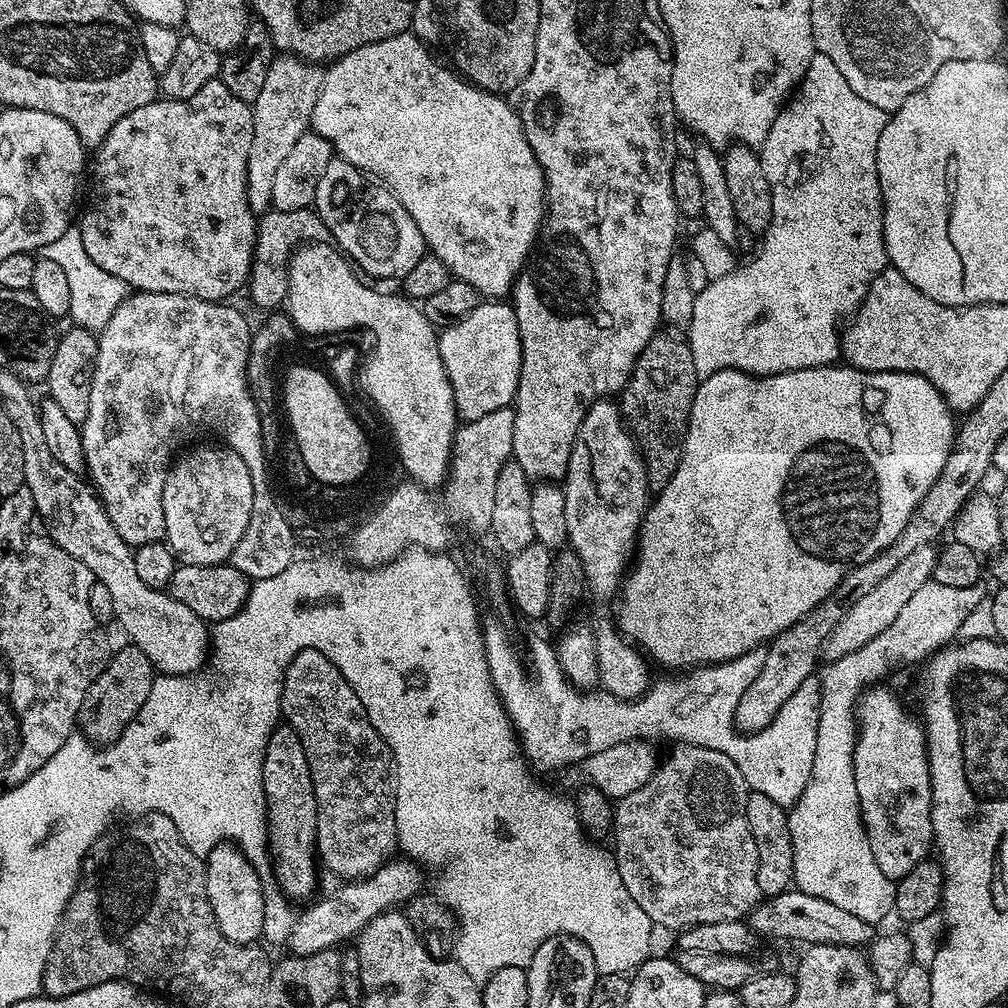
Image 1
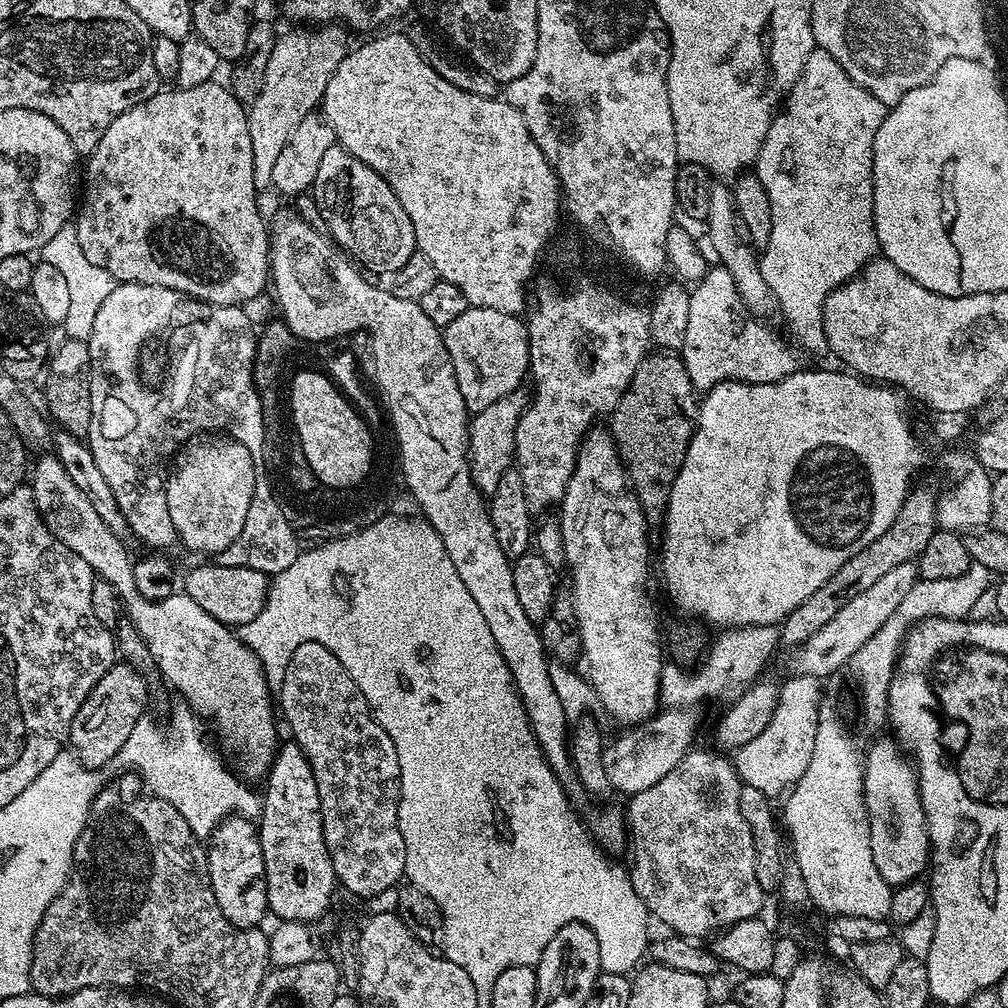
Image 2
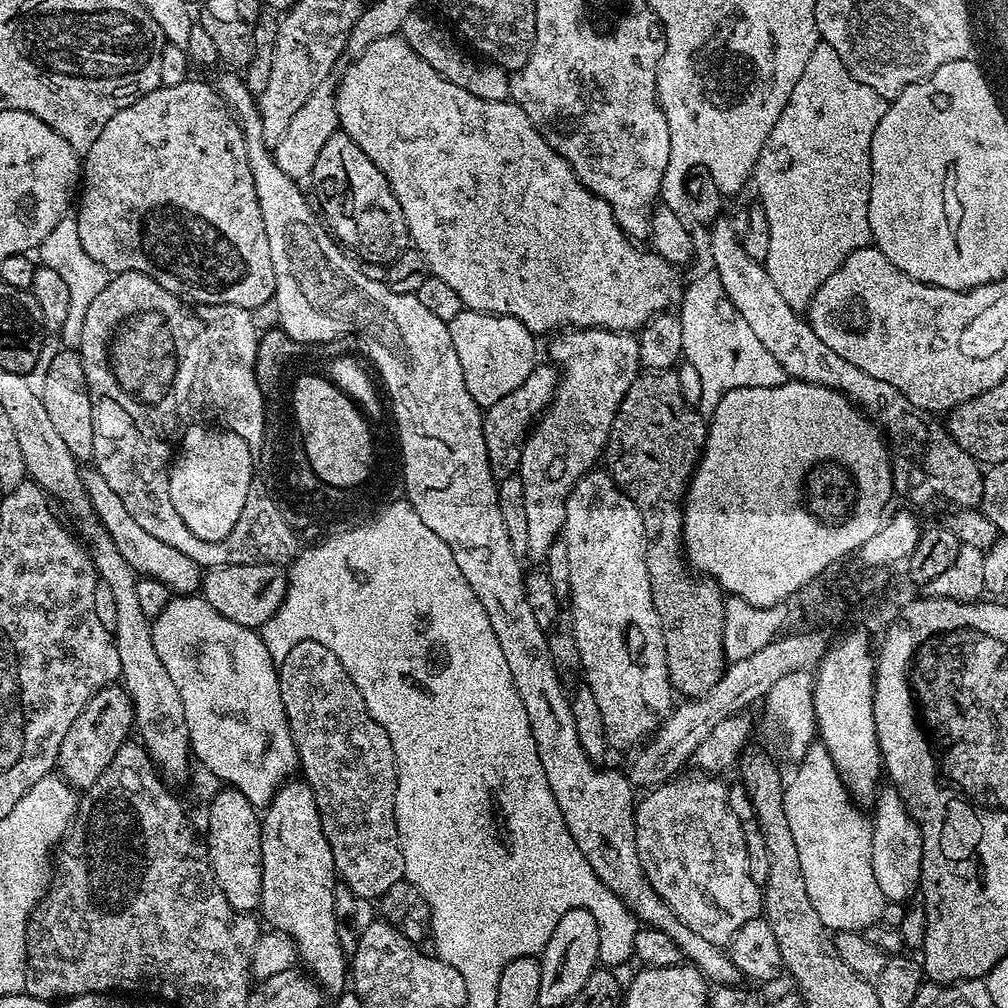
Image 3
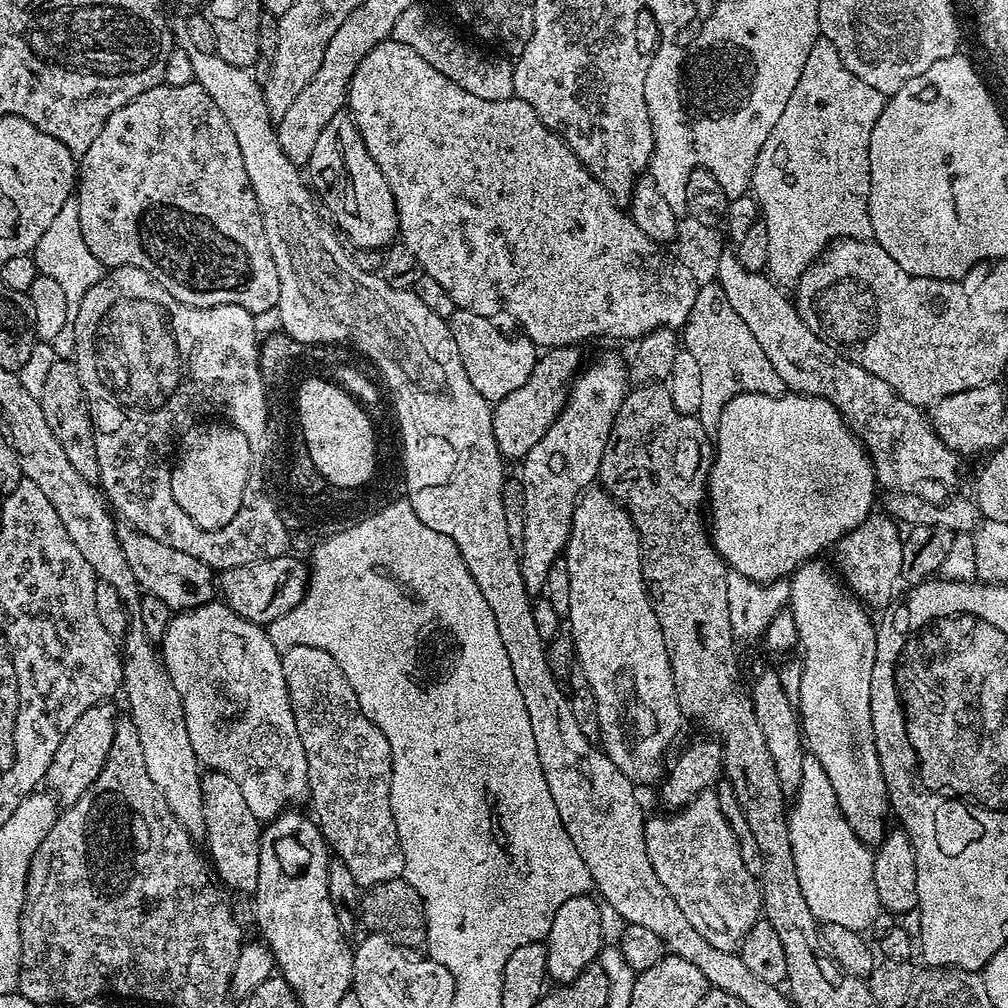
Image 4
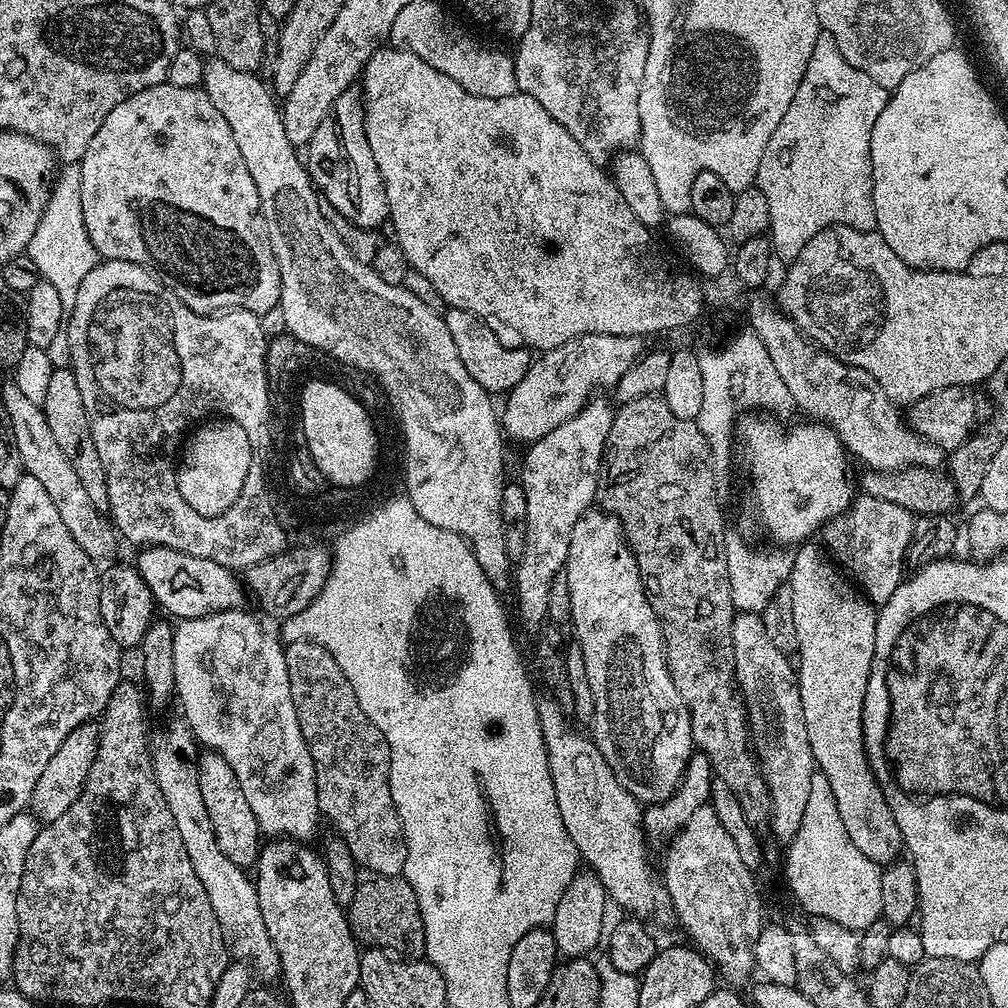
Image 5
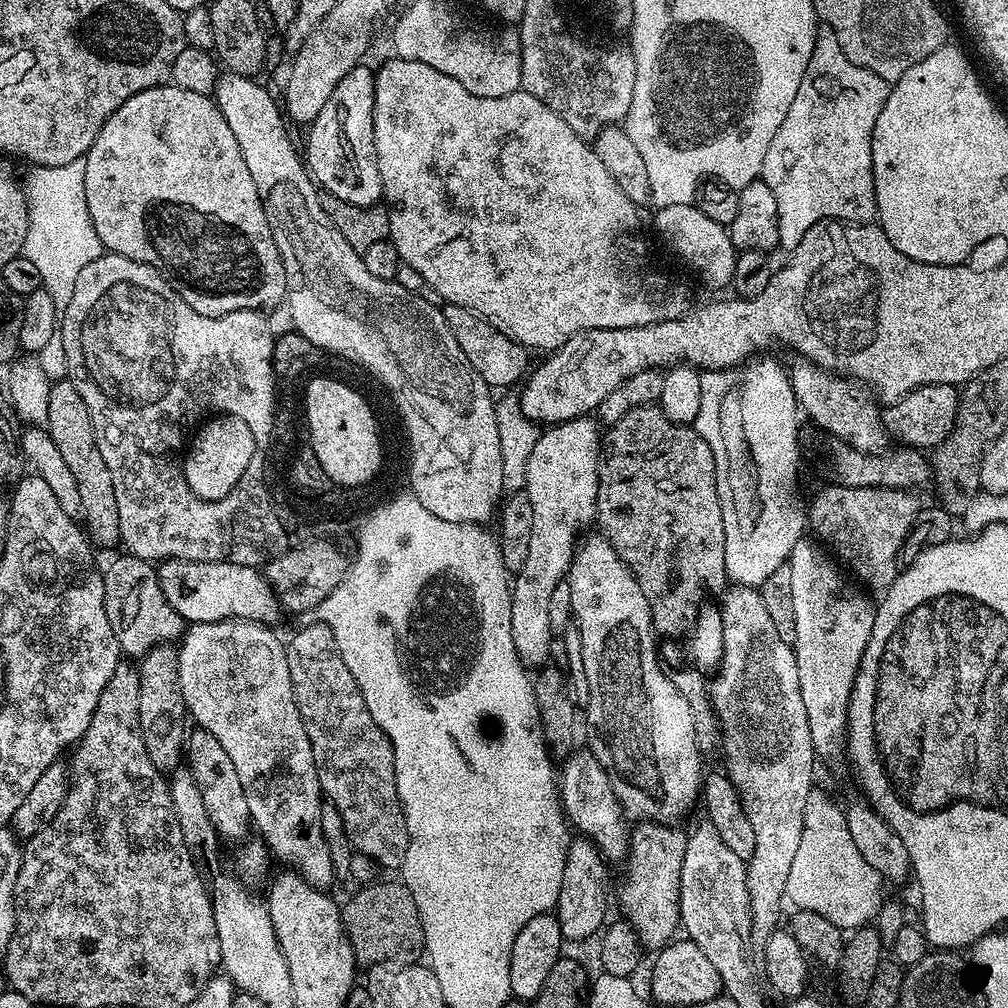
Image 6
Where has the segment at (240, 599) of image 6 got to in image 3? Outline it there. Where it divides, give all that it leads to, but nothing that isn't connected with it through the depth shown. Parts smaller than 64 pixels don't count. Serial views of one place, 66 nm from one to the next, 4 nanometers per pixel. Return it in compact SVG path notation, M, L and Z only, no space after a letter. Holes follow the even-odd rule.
M81 467L80 477L82 486L88 494L88 500L92 503L92 509L96 512L96 517L106 530L106 534L110 534L114 546L118 546L118 554L122 554L122 558L126 558L126 566L130 566L137 577L154 578L158 582L162 582L162 586L169 588L176 596L190 596L199 593L202 579L200 566L182 554L182 550L174 550L174 546L169 546L167 542L154 538L154 534L146 534L143 526L138 526L138 522L134 522L130 510L126 510L126 506L122 506L122 498L118 498L118 494L114 494L110 482L106 482L106 478L102 478L99 468Z

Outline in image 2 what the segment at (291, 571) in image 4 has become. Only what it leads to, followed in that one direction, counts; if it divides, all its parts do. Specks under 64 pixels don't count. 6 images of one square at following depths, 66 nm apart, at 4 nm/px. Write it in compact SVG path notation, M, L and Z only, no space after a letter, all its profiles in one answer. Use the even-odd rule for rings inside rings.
M217 562L200 564L182 576L183 595L194 598L206 614L218 618L218 622L229 626L239 626L258 618L258 610L268 601L268 585L270 576L258 570L243 566L222 566Z

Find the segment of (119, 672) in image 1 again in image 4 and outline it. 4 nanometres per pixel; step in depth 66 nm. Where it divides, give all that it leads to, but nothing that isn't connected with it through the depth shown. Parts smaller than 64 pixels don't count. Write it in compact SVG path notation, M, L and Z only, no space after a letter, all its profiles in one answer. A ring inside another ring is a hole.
M105 702L90 707L74 722L73 726L70 726L62 742L58 744L50 766L47 767L44 784L49 791L53 792L61 805L76 804L78 798L101 773L102 766L105 765L106 754L113 745L114 730L118 719L118 713L113 706L113 703Z

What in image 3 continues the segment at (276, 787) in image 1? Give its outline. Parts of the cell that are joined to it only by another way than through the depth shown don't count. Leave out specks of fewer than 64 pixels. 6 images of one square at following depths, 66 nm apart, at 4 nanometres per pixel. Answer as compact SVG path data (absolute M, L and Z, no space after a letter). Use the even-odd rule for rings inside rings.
M292 778L276 789L263 813L260 837L262 898L258 912L263 923L275 931L284 932L296 943L299 963L304 963L303 971L325 993L345 991L350 976L350 960L338 942L332 893L338 883L334 854L330 854L330 842L326 842L316 799L308 783Z

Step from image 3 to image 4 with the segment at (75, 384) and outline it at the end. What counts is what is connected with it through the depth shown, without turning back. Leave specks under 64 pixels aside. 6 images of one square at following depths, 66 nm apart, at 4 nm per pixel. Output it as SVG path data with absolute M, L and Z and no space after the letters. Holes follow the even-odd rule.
M56 359L50 366L46 383L43 385L40 405L42 415L46 417L46 423L50 425L54 438L58 438L58 443L62 445L70 466L74 466L74 470L78 470L82 478L93 482L99 481L101 460L98 458L98 450L94 442L92 415L88 409L88 400L84 397L82 390L82 378L78 378L78 370L72 360Z

